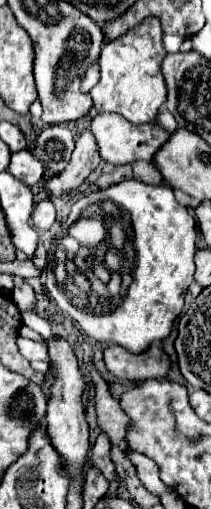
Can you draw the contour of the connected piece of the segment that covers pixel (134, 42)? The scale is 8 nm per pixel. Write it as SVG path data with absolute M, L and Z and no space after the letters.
M157 16L143 20L135 30L129 30L105 44L99 56L101 78L91 90L97 112L115 112L133 124L147 124L155 120L159 106L167 100L167 86L161 74L161 62L165 56L163 28Z

